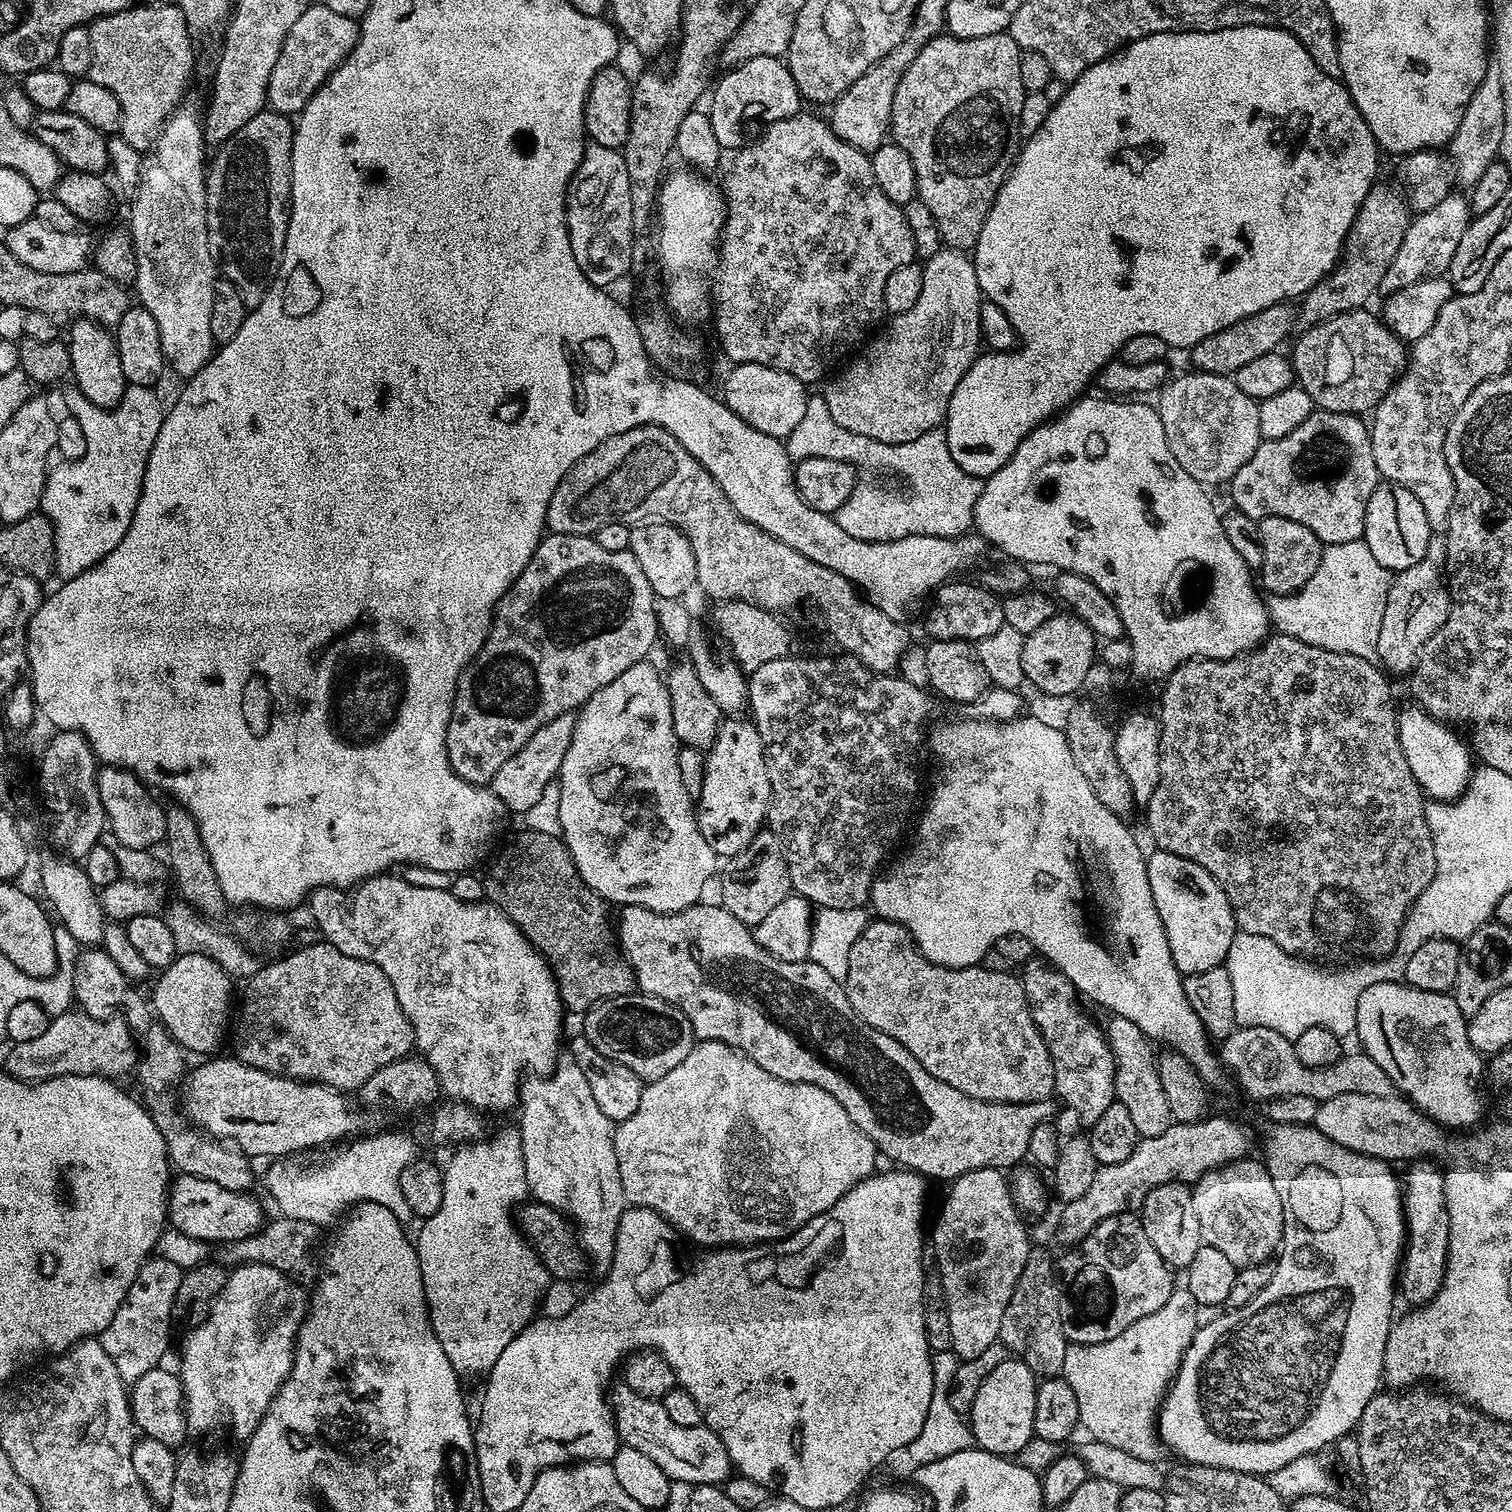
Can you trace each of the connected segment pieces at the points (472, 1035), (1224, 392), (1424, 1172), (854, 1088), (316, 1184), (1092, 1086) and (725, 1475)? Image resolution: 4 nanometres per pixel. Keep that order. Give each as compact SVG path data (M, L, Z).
M396 874L373 876L371 880L363 881L351 894L343 888L315 889L310 897L310 905L312 904L312 916L316 919L314 924L319 935L327 943L342 950L342 954L350 954L352 958L374 962L374 966L378 966L378 970L386 974L390 986L394 986L398 1006L402 1006L412 1027L415 1051L423 1056L425 1062L434 1070L440 1083L440 1091L449 1101L467 1104L469 1108L475 1108L481 1114L504 1112L507 1108L515 1109L518 1104L518 1085L522 1074L529 1070L536 1074L544 1074L557 1063L555 1062L556 1051L560 1048L560 1027L564 1024L566 1009L560 1001L558 986L552 977L551 968L533 944L518 930L518 926L514 926L514 922L510 922L510 918L505 916L499 908L487 902L471 904L465 900L459 900L454 898L451 890L444 889L443 892L440 888L419 888L418 885L411 884L410 881L403 880L400 876L392 875Z
M1188 370L1185 376L1169 379L1168 383L1158 393L1158 411L1162 430L1166 430L1166 446L1170 446L1170 454L1178 458L1178 466L1190 474L1198 483L1227 485L1232 476L1250 462L1254 450L1260 445L1260 431L1258 430L1258 410L1260 405L1254 398L1242 394L1238 390L1232 376L1219 376L1209 372Z
M1412 1162L1407 1165L1408 1173L1402 1176L1402 1195L1404 1198L1404 1219L1406 1221L1406 1247L1402 1263L1398 1269L1398 1292L1409 1300L1409 1305L1423 1306L1433 1300L1444 1281L1444 1271L1448 1261L1450 1246L1450 1214L1446 1214L1446 1186L1444 1174L1432 1162Z
M697 902L690 908L682 909L681 912L651 912L642 906L625 904L619 909L620 921L617 919L614 924L621 953L625 962L632 968L637 989L643 995L665 1000L677 1008L690 1022L693 1037L697 1041L722 1042L726 1046L738 1050L743 1056L750 1057L758 1066L762 1066L762 1070L766 1070L766 1074L774 1074L774 1078L782 1078L786 1082L795 1084L813 1084L826 1090L826 1094L836 1098L842 1104L842 1110L846 1110L846 1114L850 1114L850 1122L854 1122L854 1126L858 1126L858 1130L862 1130L862 1134L866 1134L874 1141L877 1153L890 1158L893 1165L916 1172L929 1181L951 1182L957 1180L962 1174L979 1168L1009 1170L1008 1168L1014 1167L1020 1159L1023 1161L1027 1157L1034 1126L1047 1124L1053 1119L1052 1115L1055 1114L1056 1108L1058 1109L1055 1099L1031 1100L1021 1104L997 1104L995 1100L970 1098L970 1094L962 1094L962 1090L954 1090L954 1086L950 1086L946 1082L934 1078L934 1074L922 1070L922 1064L904 1046L894 1042L894 1038L882 1034L882 1030L874 1030L874 1026L863 1024L858 1018L858 1014L854 1014L854 1010L846 998L843 983L830 978L830 974L826 974L826 970L822 970L822 966L818 966L810 959L782 962L782 958L774 958L774 954L770 954L766 950L762 950L762 946L758 946L753 929L749 925L734 918L734 914L730 914L719 903L704 903Z
M400 1132L367 1136L353 1139L349 1148L342 1149L329 1160L310 1168L300 1158L273 1159L269 1163L272 1165L264 1172L264 1184L273 1202L280 1207L279 1215L323 1226L332 1219L335 1221L353 1206L367 1202L386 1206L386 1210L390 1210L390 1214L394 1214L394 1218L398 1218L401 1224L411 1225L414 1217L410 1206L406 1206L402 1198L402 1186L398 1186L398 1178L408 1163L417 1159L416 1144Z
M1033 958L1023 965L1022 983L1030 1014L1050 1050L1059 1103L1076 1112L1084 1126L1098 1122L1106 1106L1116 1100L1116 1063L1107 1035L1092 1025L1086 1013L1080 1012L1076 1005L1078 993L1070 978L1043 959Z
M623 1382L611 1389L610 1403L614 1409L616 1432L620 1435L621 1445L634 1447L646 1454L662 1468L669 1480L688 1482L693 1486L720 1486L733 1475L734 1465L726 1446L722 1446L722 1438L705 1428L703 1423L698 1426L674 1426L661 1401L642 1398L642 1394L634 1394L634 1390L630 1390L630 1386Z

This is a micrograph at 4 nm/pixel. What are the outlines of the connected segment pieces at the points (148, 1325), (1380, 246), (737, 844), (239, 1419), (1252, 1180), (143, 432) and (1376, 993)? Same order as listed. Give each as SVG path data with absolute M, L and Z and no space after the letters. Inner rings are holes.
M157 1256L149 1257L138 1270L126 1297L115 1311L114 1319L98 1339L111 1362L118 1369L118 1374L126 1384L137 1381L148 1370L159 1367L170 1344L170 1320L172 1310L176 1308L179 1283L184 1270L174 1262Z
M1377 182L1366 194L1358 214L1344 239L1344 251L1340 263L1316 285L1305 292L1298 304L1298 320L1301 325L1311 326L1333 320L1338 314L1346 314L1355 308L1365 307L1372 295L1377 295L1382 286L1382 278L1406 238L1410 223L1410 209L1405 193L1395 183Z
M721 719L720 729L704 752L704 777L700 779L698 795L694 800L696 825L702 834L702 838L706 838L708 845L716 851L717 857L731 858L737 856L742 850L746 850L746 846L754 839L757 832L765 827L768 800L772 797L772 791L766 774L764 743L751 719Z
M238 1264L227 1273L222 1290L216 1295L216 1301L208 1305L207 1318L199 1321L193 1327L196 1329L185 1338L184 1353L180 1356L181 1364L180 1368L178 1367L178 1375L180 1386L184 1390L182 1403L184 1405L184 1419L188 1421L189 1433L212 1432L215 1428L222 1427L223 1424L229 1424L232 1427L233 1434L240 1439L240 1442L247 1441L248 1437L254 1434L254 1430L262 1422L262 1418L266 1414L269 1402L276 1397L277 1392L286 1382L286 1378L292 1369L292 1359L296 1353L296 1334L300 1331L300 1325L304 1322L306 1305L310 1300L309 1293L307 1291L303 1292L300 1288L303 1287L292 1277L274 1270L274 1266L266 1266L265 1264Z
M1235 1163L1213 1168L1192 1188L1203 1243L1226 1254L1226 1258L1230 1258L1238 1270L1269 1263L1277 1255L1280 1241L1284 1239L1282 1198L1273 1192L1271 1183L1260 1184L1262 1172L1259 1167L1240 1167L1244 1166Z
M128 384L124 397L115 408L94 406L94 402L87 400L78 390L72 390L69 394L68 408L84 435L84 457L73 464L60 464L57 468L55 465L49 471L39 507L42 515L52 523L56 551L54 572L57 577L60 575L60 578L71 578L82 574L95 566L106 554L110 554L122 542L122 538L126 538L126 530L130 530L130 522L138 506L146 462L150 458L150 450L154 450L154 442L158 442L158 432L162 430L166 415L165 405L160 405L156 394L156 388Z
M1378 982L1374 986L1362 990L1362 994L1358 998L1358 1014L1356 1015L1356 1031L1355 1039L1360 1039L1359 1047L1370 1058L1374 1058L1374 1062L1378 1062L1378 1066L1382 1066L1382 1070L1386 1070L1386 1074L1390 1078L1393 1089L1399 1095L1409 1099L1425 1116L1429 1116L1436 1124L1445 1130L1472 1130L1481 1123L1480 1119L1484 1116L1484 1096L1480 1093L1480 1076L1485 1075L1486 1060L1479 1052L1475 1052L1470 1046L1470 1038L1468 1037L1468 1021L1458 1010L1458 1002L1455 995L1447 992L1431 992L1430 990L1418 990L1414 986L1403 982Z

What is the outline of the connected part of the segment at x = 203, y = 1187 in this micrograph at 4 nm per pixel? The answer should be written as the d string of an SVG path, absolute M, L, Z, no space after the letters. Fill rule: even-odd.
M177 1175L168 1190L168 1224L190 1238L203 1240L212 1246L222 1240L231 1242L250 1238L266 1223L264 1208L252 1195L251 1191L226 1190L226 1186L206 1182L206 1178Z

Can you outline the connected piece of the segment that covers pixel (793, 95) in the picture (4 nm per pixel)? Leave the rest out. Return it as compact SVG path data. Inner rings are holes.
M763 56L762 58L750 58L744 64L737 64L727 69L728 73L721 78L711 89L712 105L706 108L710 120L710 130L714 130L714 138L722 150L739 150L745 147L744 127L747 126L748 120L764 120L771 122L790 118L801 111L802 101L800 92L796 89L796 83L792 80L792 75L788 73L788 67L783 59L774 56Z

